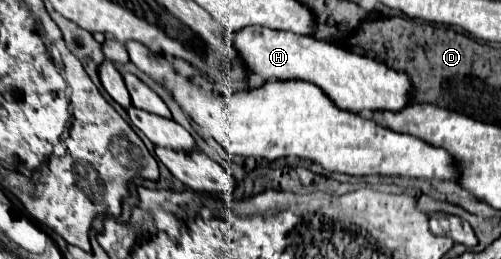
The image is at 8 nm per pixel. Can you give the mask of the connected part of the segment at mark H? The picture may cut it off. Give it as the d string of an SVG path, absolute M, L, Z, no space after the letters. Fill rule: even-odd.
M249 26L233 34L233 44L239 50L241 58L263 80L303 80L317 84L319 88L333 98L341 110L357 112L369 110L377 112L397 112L409 106L413 96L413 84L407 74L401 74L383 62L373 58L353 54L341 46L321 42L313 36L297 36L293 32L281 32L261 26Z

